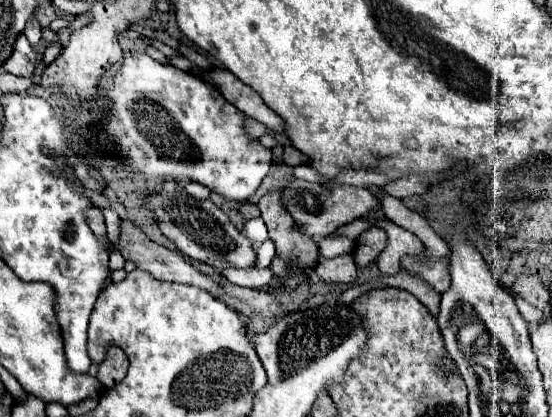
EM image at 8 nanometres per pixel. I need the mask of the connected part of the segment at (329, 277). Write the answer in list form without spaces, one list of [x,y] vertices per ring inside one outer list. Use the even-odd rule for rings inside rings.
[[[349,253],[333,259],[319,257],[319,261],[315,263],[315,271],[325,283],[337,283],[337,285],[355,281],[357,277],[357,265]]]

